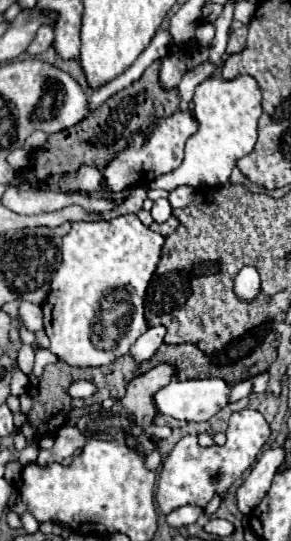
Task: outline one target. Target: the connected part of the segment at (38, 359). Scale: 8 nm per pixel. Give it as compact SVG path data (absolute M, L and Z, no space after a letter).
M49 349L39 351L35 354L35 364L32 372L28 375L29 381L40 377L47 363L57 362L57 356L55 356L55 354L53 354L51 351L47 350Z

